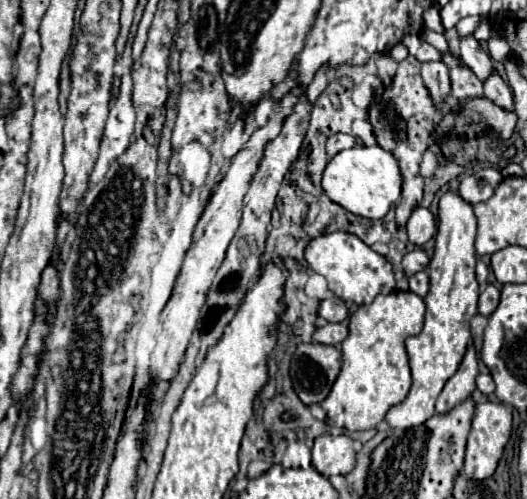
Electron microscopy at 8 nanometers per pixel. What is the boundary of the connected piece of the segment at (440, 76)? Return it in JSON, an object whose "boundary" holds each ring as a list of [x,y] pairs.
{"boundary":[[[425,62],[421,66],[421,78],[425,82],[425,88],[429,90],[433,102],[445,102],[445,98],[451,94],[451,78],[449,68],[443,62]]]}

